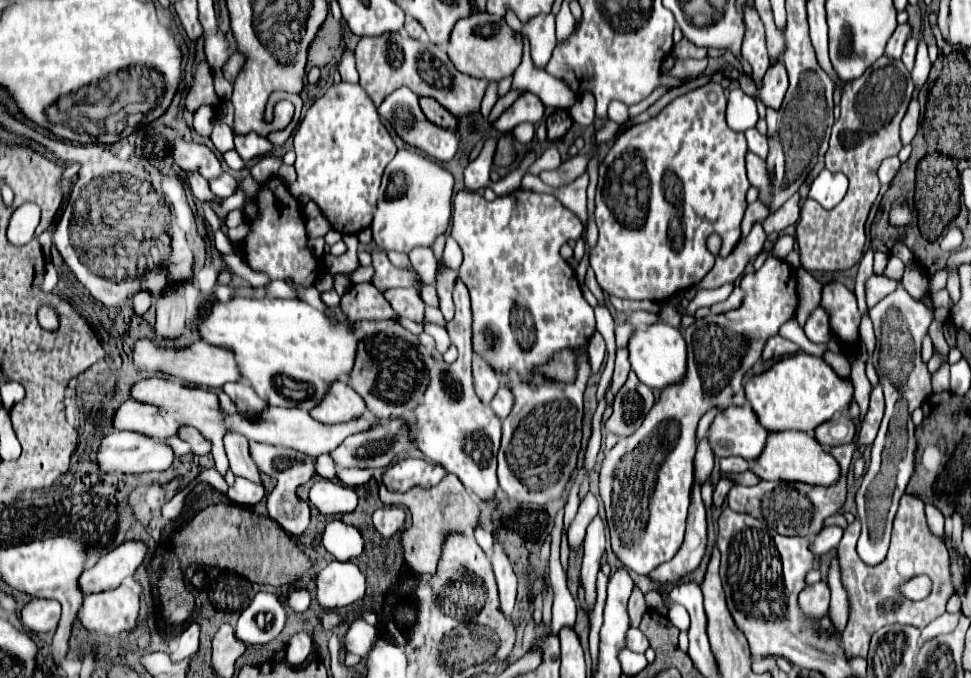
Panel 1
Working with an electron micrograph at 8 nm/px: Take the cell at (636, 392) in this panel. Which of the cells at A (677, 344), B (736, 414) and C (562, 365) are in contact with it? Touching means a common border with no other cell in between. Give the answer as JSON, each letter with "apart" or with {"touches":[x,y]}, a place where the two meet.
{"A":{"touches":[640,380]},"B":"apart","C":"apart"}

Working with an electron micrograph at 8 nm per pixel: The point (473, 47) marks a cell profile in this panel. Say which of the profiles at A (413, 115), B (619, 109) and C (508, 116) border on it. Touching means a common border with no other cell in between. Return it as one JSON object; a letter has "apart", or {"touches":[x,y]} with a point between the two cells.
{"A":"apart","B":"apart","C":"apart"}

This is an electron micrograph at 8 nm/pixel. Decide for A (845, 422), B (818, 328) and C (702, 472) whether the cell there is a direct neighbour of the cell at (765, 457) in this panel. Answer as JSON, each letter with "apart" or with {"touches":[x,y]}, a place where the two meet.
{"A":{"touches":[817,440]},"B":"apart","C":"apart"}

